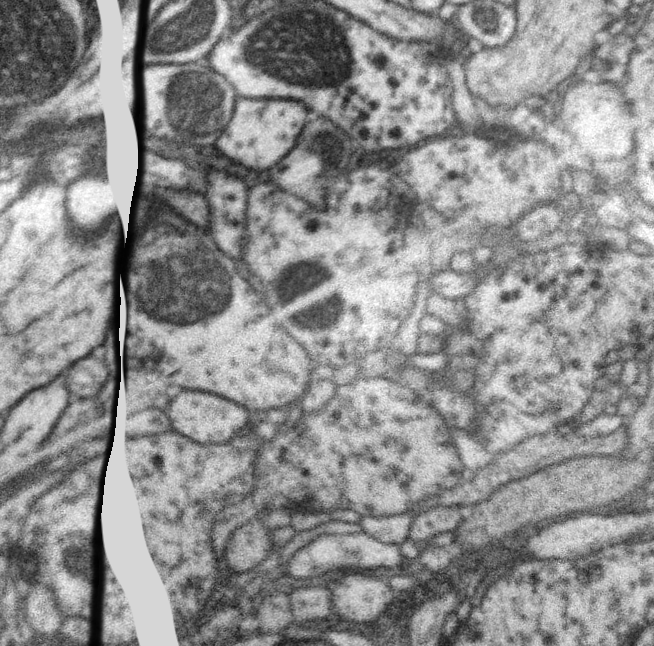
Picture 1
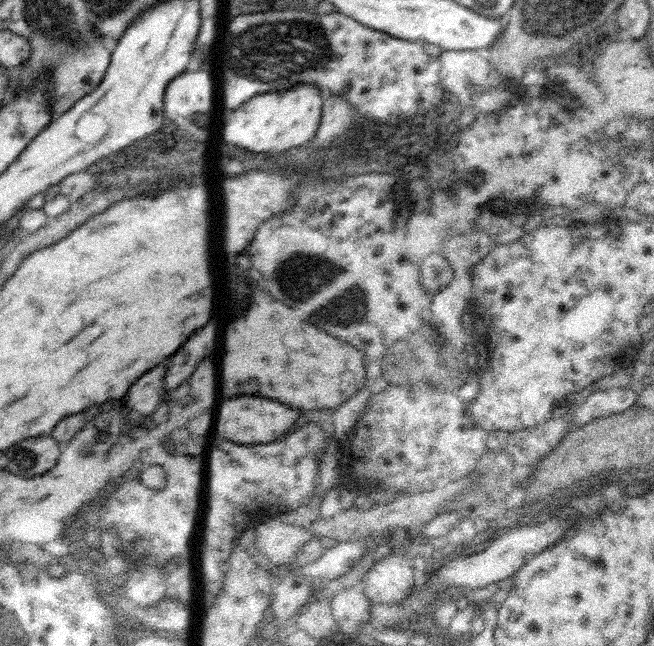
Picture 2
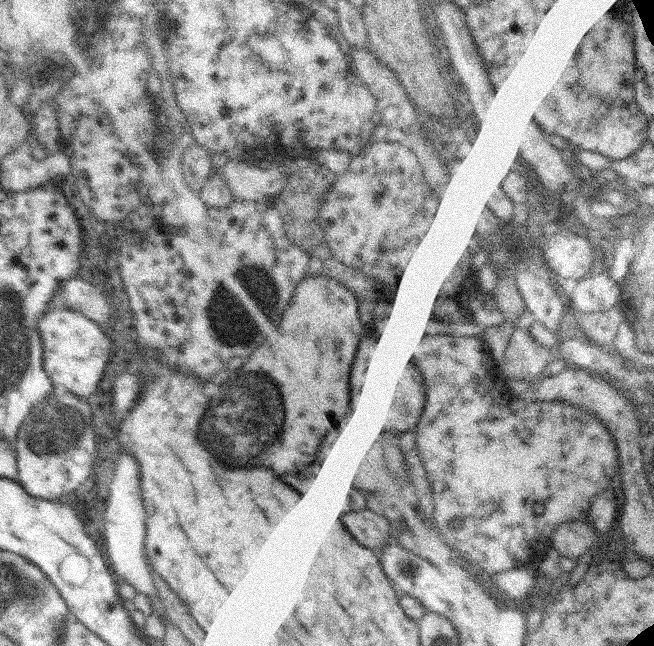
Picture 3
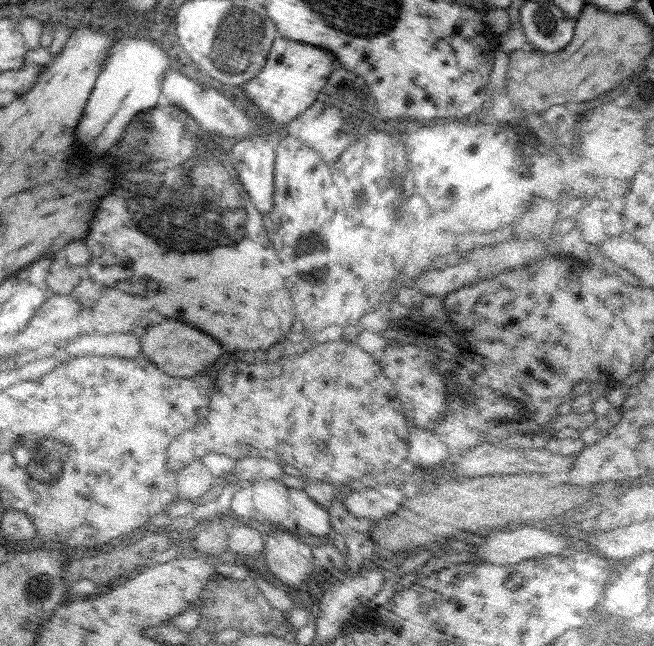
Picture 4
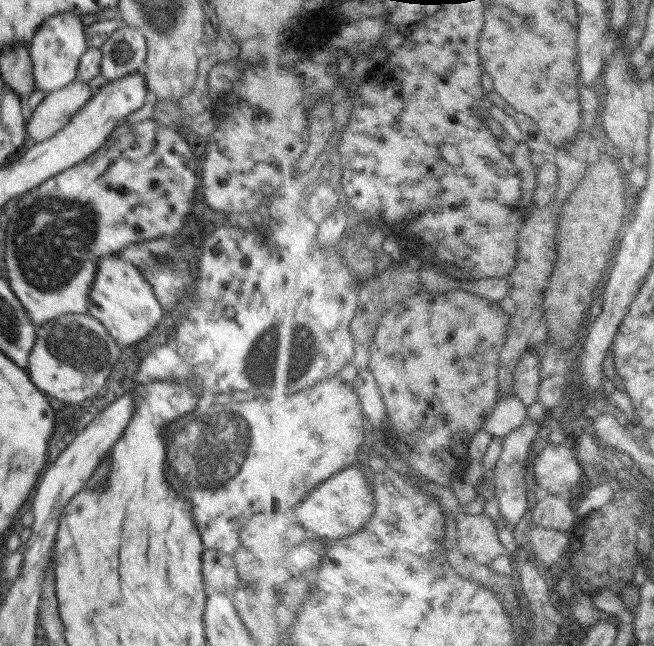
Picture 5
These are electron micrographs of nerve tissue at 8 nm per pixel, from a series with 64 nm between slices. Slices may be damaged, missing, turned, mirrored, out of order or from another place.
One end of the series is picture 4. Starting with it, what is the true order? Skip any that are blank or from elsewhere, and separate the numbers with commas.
4, 1, 5, 3, 2

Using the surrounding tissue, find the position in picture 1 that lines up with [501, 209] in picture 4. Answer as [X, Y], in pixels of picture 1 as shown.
[509, 206]

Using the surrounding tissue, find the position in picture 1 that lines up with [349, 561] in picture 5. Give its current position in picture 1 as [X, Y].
[165, 448]

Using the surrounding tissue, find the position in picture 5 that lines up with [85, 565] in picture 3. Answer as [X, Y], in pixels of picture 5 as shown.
[27, 466]

